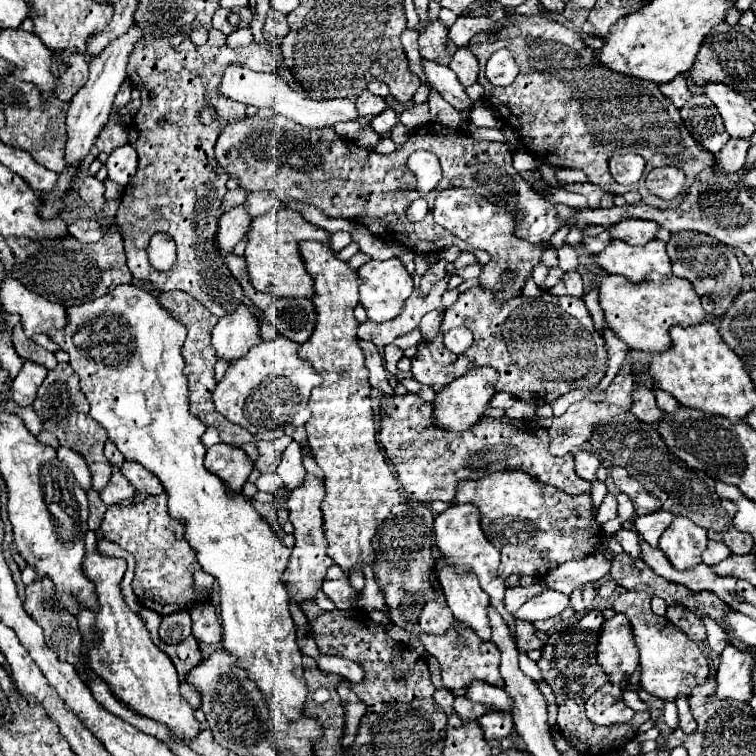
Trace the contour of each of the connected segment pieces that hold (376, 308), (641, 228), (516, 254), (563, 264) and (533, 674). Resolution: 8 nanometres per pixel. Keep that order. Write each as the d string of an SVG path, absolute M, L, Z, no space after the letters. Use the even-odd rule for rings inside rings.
M386 259L386 261L368 261L366 265L362 265L358 269L360 279L364 279L362 287L360 287L360 303L364 305L364 309L368 311L368 317L372 321L390 321L394 319L400 309L404 307L404 301L408 299L408 295L414 291L414 281L412 275L406 271L406 267L402 265L400 259Z
M624 219L616 225L606 227L608 233L614 239L620 239L628 245L644 245L654 239L654 233L660 229L654 221L644 221L644 219Z
M466 189L440 191L438 197L436 197L432 215L434 215L438 225L448 229L458 239L470 243L472 247L486 249L490 253L492 259L488 261L488 265L482 267L482 273L480 273L480 285L482 287L508 291L510 285L512 285L514 295L518 295L522 291L524 283L526 283L526 277L532 273L532 267L540 263L540 255L544 251L542 245L516 239L514 237L514 217L508 211L492 205L490 201L486 201L486 197L482 197L478 193L472 193L472 191L466 191ZM504 271L516 273L516 277L510 281L510 285L506 281L502 281Z
M564 245L556 250L559 259L559 267L564 271L576 271L579 260L576 250L573 246Z
M518 653L520 657L520 669L522 669L522 673L526 673L530 679L534 679L534 681L542 681L542 675L540 675L540 669L538 669L538 665L534 663L534 661L530 661L528 659L528 655L526 653Z

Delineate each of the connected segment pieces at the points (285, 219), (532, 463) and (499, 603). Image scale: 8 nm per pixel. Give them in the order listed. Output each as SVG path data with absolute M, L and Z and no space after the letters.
M280 207L278 211L268 211L264 215L252 217L250 229L246 233L246 253L244 253L252 287L256 291L264 291L274 297L312 299L314 293L312 277L304 269L302 257L298 253L298 241L308 241L308 239L330 243L330 233L308 223L298 211L288 207Z
M406 393L388 403L390 407L384 409L380 423L380 443L396 467L402 487L418 501L432 503L440 499L452 503L460 479L480 479L496 471L526 471L534 479L554 485L570 495L592 491L588 481L576 477L574 455L552 457L548 453L548 433L522 419L486 417L468 431L448 433L430 425L430 403L422 401L418 395Z
M464 503L464 505L450 505L444 513L440 513L434 521L434 531L436 531L436 545L442 553L442 557L456 567L458 573L474 573L480 581L480 587L490 595L490 603L492 607L504 617L504 623L510 629L512 641L516 645L516 617L512 613L508 613L504 609L504 593L506 593L506 585L504 579L500 579L498 575L498 565L500 565L500 551L490 545L490 541L484 537L482 529L480 529L480 513L474 505Z

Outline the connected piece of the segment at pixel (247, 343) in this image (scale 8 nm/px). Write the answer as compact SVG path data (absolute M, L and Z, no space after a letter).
M238 305L234 313L222 317L212 331L212 347L218 359L234 363L242 359L260 341L256 321L246 305Z

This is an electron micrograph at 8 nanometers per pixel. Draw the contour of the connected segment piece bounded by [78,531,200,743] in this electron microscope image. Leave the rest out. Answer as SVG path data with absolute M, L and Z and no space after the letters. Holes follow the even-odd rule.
M94 531L86 533L86 563L84 573L86 577L96 585L100 611L80 611L78 623L80 631L84 635L84 641L90 645L88 661L92 671L102 677L110 691L116 693L116 697L132 707L138 715L150 717L162 725L168 727L170 735L184 743L200 733L200 723L194 717L192 705L180 695L178 689L178 673L174 669L174 663L166 653L162 653L150 639L148 629L144 627L142 619L132 613L124 597L120 593L120 581L126 571L126 561L116 557L106 557L96 551L96 535ZM100 633L102 641L92 641L92 637Z

